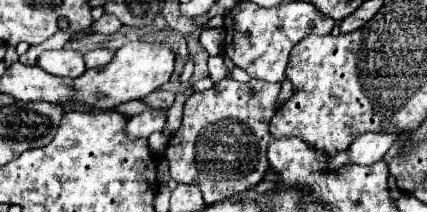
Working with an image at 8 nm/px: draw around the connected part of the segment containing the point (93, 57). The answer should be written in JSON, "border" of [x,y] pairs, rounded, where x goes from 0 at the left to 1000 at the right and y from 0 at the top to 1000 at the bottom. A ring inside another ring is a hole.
{"border":[[[215,236],[215,245],[201,245],[197,255],[197,302],[201,302],[201,321],[225,321],[225,311],[244,311],[244,302],[253,302],[258,292],[258,274],[262,274],[262,236]]]}

